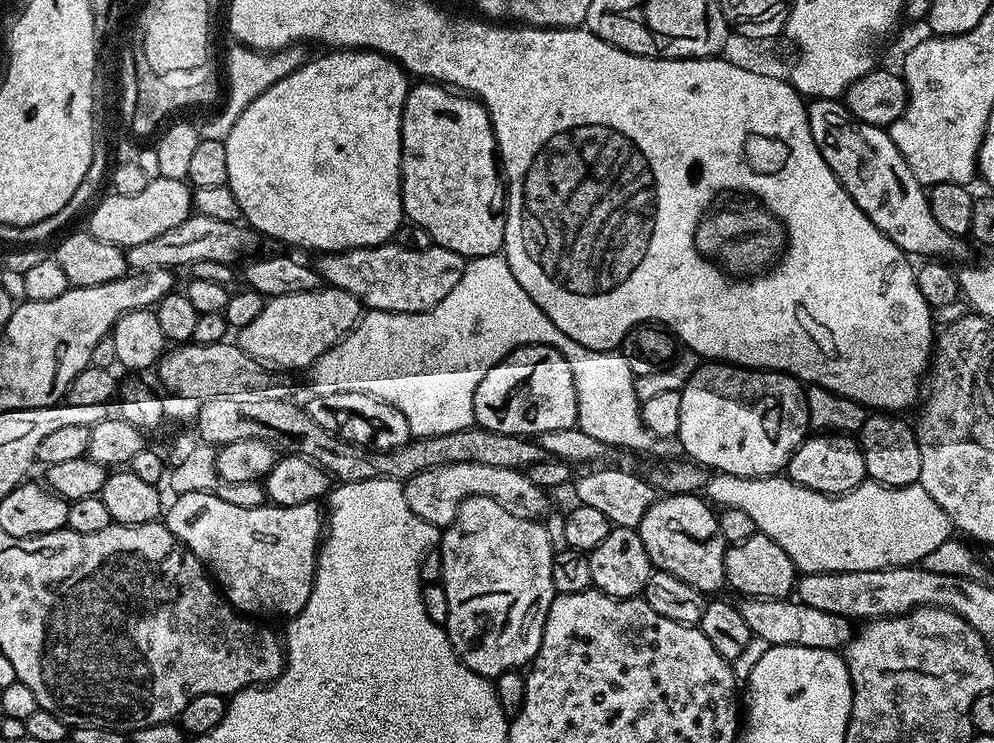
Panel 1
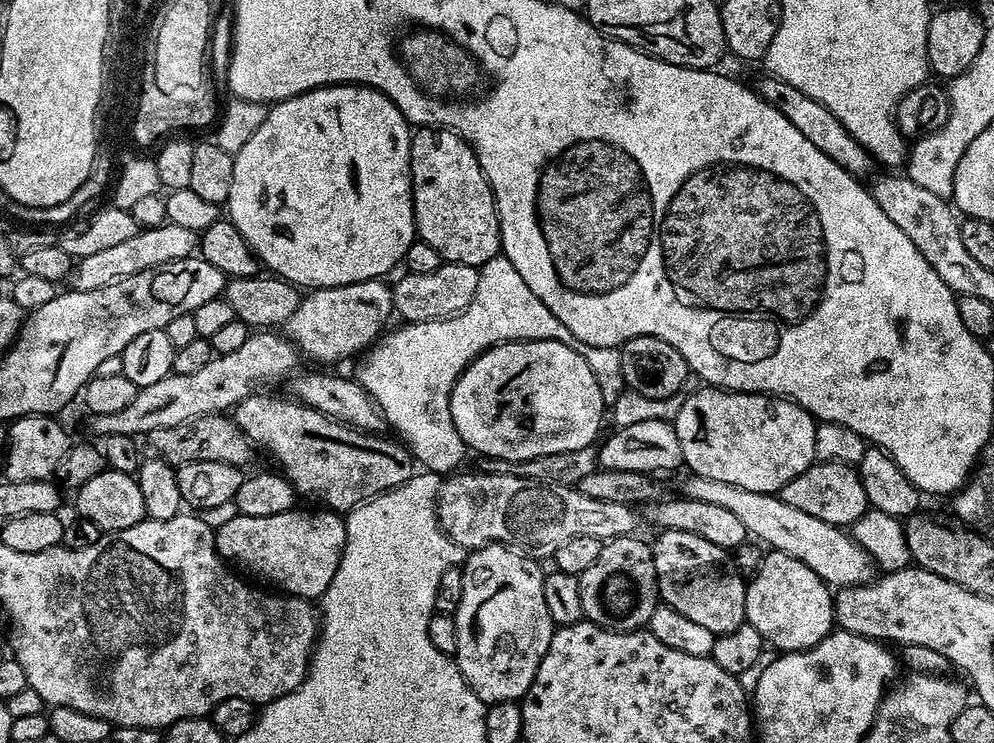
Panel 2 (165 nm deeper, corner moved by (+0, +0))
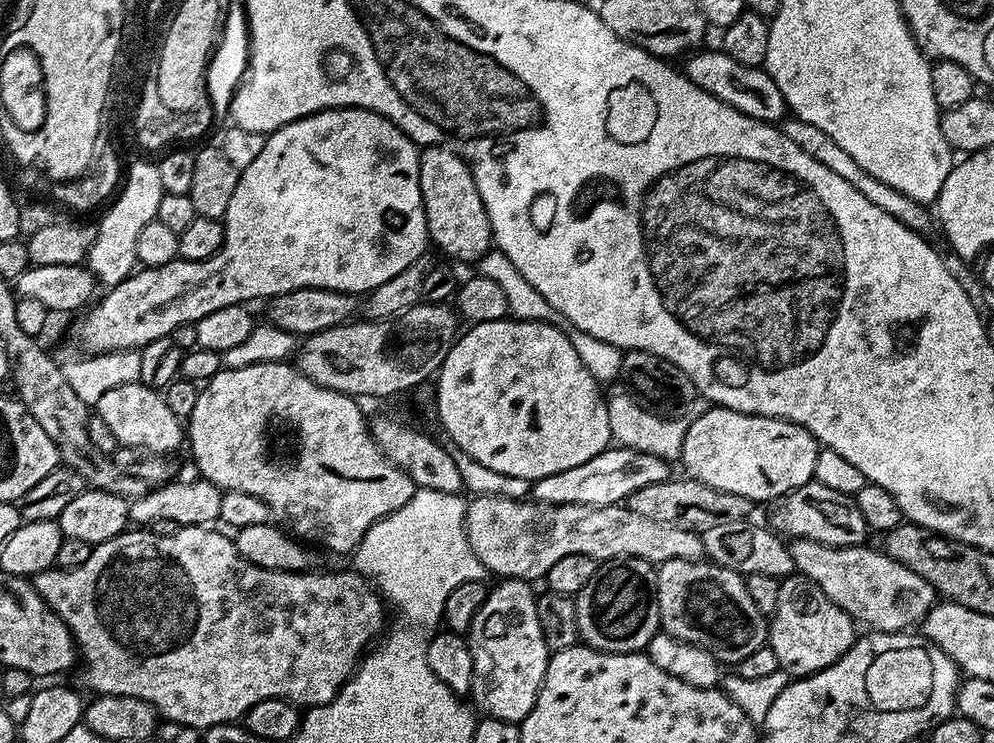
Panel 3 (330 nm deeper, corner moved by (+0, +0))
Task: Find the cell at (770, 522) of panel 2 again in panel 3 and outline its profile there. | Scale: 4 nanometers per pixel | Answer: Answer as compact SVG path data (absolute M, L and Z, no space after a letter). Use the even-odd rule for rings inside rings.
M793 539L792 565L801 576L806 576L833 600L838 607L846 610L853 621L877 632L904 632L911 624L919 625L925 614L937 603L938 593L926 582L918 578L914 570L906 570L894 562L883 551L876 552L869 546L855 548L835 548L813 540Z

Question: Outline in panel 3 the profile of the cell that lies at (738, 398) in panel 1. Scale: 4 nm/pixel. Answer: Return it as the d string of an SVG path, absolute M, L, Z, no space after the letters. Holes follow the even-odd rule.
M710 406L706 414L695 417L686 430L682 446L682 465L691 479L730 494L742 494L753 502L771 502L798 486L806 486L814 480L814 462L818 462L818 441L800 424L780 420L777 416L755 416L738 410Z

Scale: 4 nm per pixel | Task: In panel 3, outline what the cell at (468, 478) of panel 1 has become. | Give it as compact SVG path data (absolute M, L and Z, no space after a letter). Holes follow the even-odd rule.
M473 495L464 509L464 529L474 554L482 566L496 578L527 580L547 577L554 562L566 558L566 554L586 554L598 562L618 558L642 558L659 566L666 560L698 560L704 556L704 541L697 533L682 530L678 526L666 526L662 522L650 522L642 514L634 514L620 504L597 508L594 505L542 504L531 499L512 499L497 495Z

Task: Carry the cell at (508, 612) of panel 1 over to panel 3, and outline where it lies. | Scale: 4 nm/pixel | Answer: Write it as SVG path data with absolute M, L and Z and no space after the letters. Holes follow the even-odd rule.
M507 578L497 584L500 585L489 591L466 633L478 681L478 687L470 698L477 709L481 708L484 716L519 724L530 710L534 710L550 651L539 622L538 596L532 593L533 585L527 580Z

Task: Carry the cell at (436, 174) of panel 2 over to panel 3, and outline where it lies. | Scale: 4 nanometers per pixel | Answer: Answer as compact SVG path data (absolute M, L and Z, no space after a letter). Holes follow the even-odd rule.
M428 146L420 152L420 189L426 214L428 238L452 260L475 265L493 247L492 227L474 186L468 163L451 148Z

